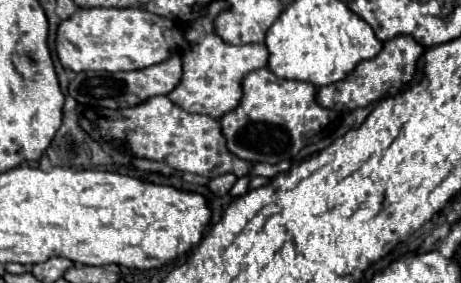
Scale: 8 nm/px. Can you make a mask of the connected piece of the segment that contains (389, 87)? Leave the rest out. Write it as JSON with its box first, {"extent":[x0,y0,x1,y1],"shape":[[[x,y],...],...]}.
{"extent":[316,35,422,111],"shape":[[[398,35],[392,41],[384,41],[380,53],[374,59],[360,61],[342,81],[336,81],[326,87],[318,87],[316,91],[316,103],[320,107],[332,109],[332,111],[352,111],[358,107],[366,107],[372,101],[378,101],[386,93],[394,93],[402,83],[410,81],[414,77],[416,61],[422,55],[422,47],[406,35]]]}

